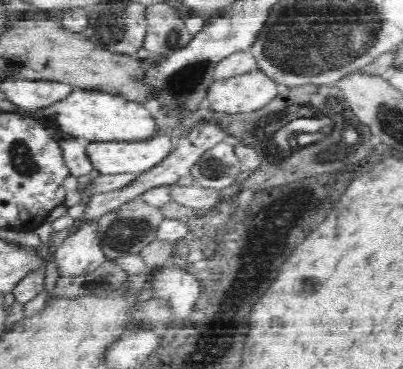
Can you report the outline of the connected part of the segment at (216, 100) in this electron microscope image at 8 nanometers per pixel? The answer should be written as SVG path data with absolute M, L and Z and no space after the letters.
M260 68L244 75L214 82L205 102L212 110L248 113L266 107L278 97L280 84Z

